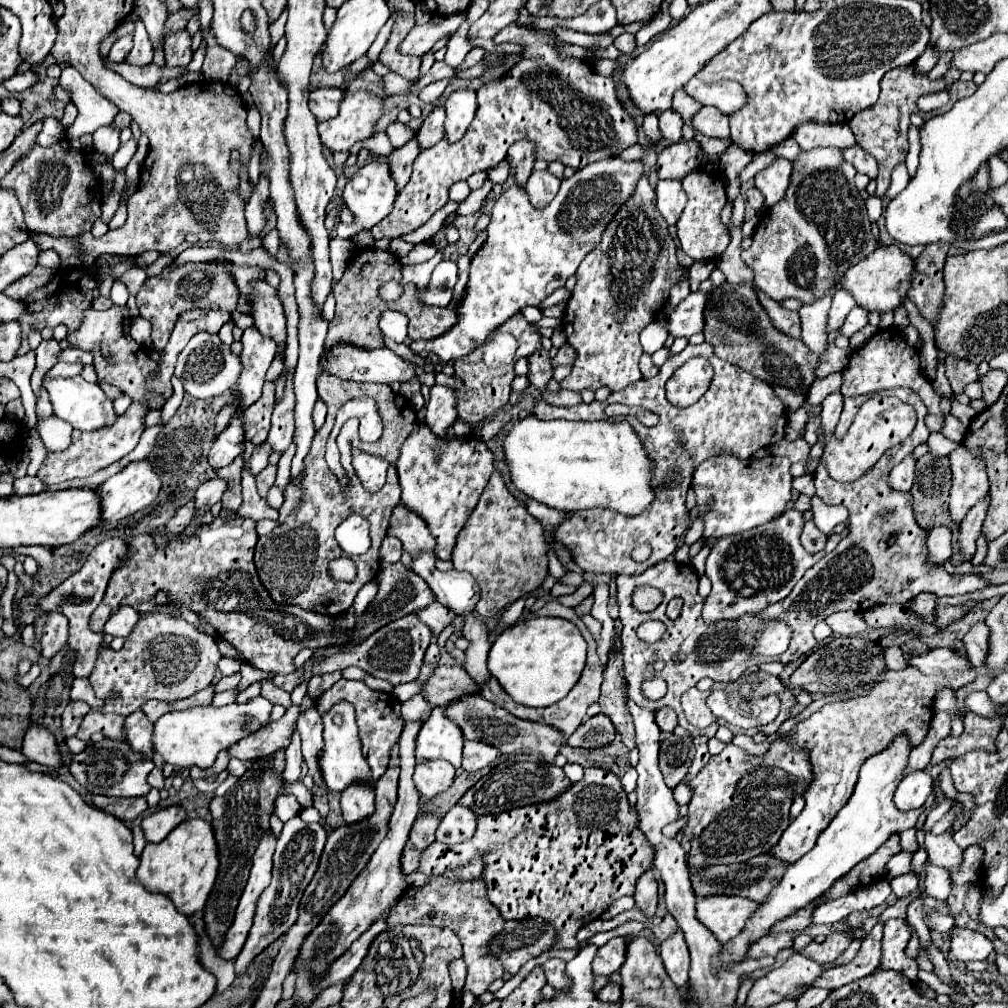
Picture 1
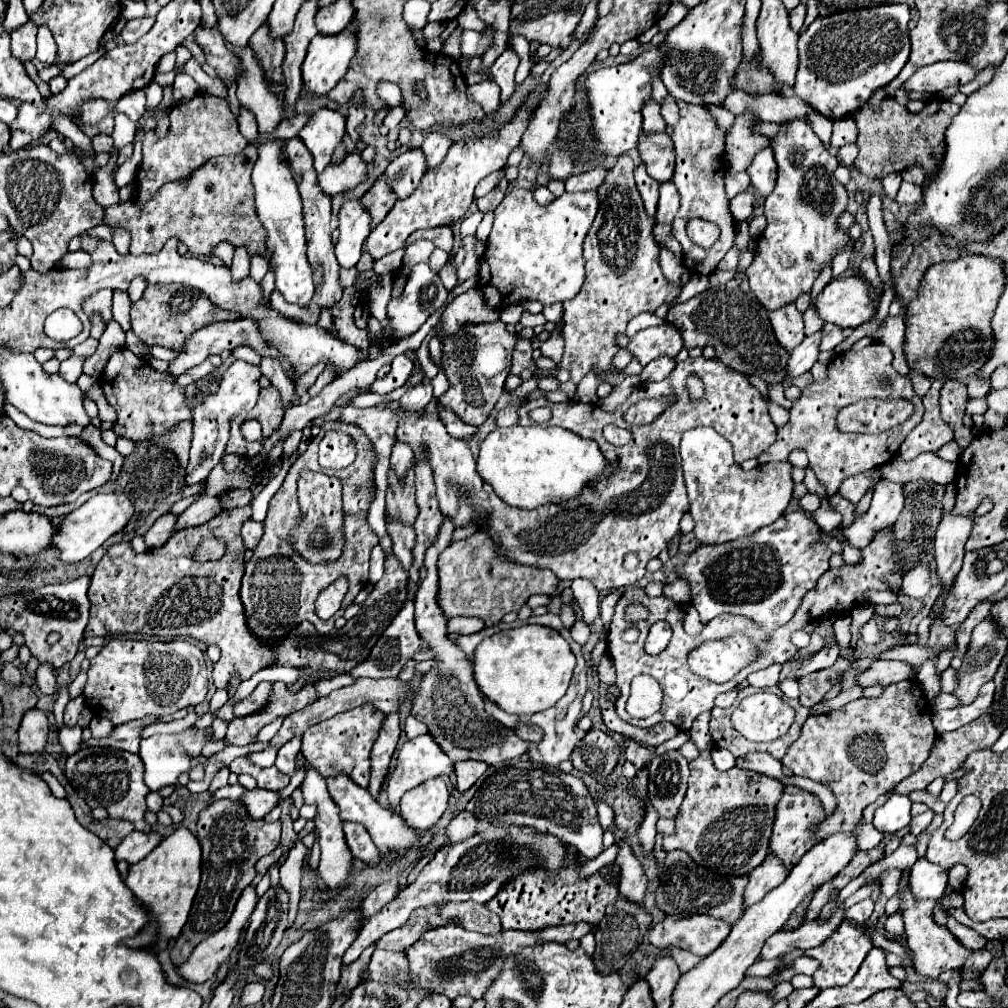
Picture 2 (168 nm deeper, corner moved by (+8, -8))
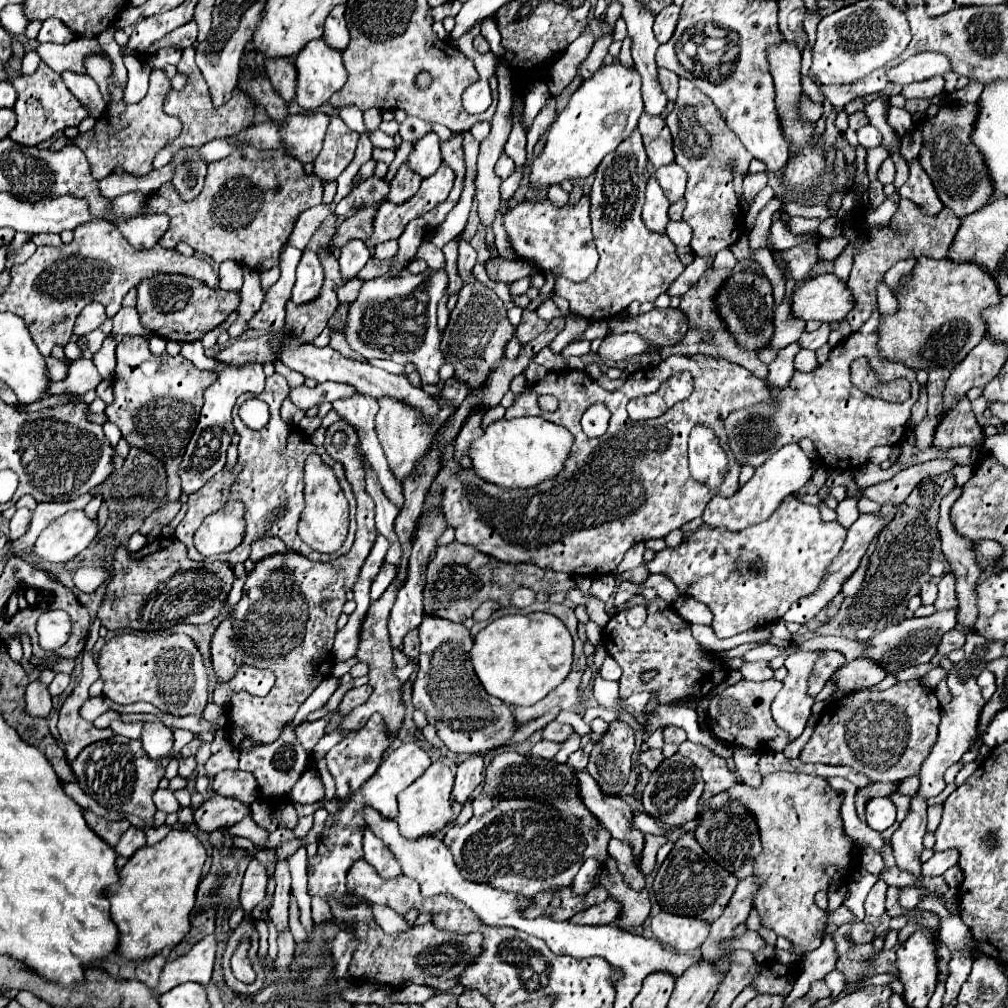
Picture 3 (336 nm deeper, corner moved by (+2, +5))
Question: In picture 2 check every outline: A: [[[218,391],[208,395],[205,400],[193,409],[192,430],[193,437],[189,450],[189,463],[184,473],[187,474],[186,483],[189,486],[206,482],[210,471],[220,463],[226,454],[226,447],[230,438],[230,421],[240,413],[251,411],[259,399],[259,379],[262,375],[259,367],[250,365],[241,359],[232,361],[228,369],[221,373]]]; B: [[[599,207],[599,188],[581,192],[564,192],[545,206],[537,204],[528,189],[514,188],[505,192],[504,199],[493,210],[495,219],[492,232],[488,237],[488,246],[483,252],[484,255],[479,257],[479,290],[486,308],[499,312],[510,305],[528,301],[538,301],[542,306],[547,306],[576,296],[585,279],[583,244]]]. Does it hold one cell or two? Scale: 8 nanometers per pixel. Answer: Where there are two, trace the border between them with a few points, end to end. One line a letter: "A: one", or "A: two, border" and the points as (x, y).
A: one
B: one

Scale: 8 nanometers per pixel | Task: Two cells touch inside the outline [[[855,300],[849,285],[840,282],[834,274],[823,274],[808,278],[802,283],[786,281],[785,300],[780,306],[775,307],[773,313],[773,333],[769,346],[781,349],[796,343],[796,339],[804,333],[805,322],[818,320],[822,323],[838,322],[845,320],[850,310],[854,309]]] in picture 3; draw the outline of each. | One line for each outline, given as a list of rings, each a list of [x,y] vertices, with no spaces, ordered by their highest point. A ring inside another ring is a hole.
[[[829,273],[809,277],[797,285],[792,293],[791,313],[804,323],[808,320],[832,323],[845,320],[854,303],[849,285]]]
[[[786,281],[785,300],[780,306],[775,307],[773,313],[773,333],[769,346],[781,349],[796,343],[796,339],[804,333],[805,323],[791,313],[791,298],[794,289],[797,288],[795,281]]]

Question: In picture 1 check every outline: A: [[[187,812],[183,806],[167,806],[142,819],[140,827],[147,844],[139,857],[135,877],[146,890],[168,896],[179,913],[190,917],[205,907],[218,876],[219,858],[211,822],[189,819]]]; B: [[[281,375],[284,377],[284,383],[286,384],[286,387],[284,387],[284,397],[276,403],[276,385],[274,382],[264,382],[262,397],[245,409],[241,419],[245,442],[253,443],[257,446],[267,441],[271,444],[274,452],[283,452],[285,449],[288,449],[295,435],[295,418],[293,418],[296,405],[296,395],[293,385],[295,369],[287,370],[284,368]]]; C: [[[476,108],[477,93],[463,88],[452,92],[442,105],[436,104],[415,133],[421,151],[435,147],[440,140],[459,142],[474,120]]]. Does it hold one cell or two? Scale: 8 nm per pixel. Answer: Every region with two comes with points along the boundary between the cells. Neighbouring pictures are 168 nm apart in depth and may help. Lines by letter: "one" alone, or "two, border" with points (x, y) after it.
A: two, border (187, 818), (160, 842), (147, 843)
B: two, border (276, 403), (272, 408), (270, 416), (267, 440)
C: two, border (442, 105), (444, 111), (443, 139)

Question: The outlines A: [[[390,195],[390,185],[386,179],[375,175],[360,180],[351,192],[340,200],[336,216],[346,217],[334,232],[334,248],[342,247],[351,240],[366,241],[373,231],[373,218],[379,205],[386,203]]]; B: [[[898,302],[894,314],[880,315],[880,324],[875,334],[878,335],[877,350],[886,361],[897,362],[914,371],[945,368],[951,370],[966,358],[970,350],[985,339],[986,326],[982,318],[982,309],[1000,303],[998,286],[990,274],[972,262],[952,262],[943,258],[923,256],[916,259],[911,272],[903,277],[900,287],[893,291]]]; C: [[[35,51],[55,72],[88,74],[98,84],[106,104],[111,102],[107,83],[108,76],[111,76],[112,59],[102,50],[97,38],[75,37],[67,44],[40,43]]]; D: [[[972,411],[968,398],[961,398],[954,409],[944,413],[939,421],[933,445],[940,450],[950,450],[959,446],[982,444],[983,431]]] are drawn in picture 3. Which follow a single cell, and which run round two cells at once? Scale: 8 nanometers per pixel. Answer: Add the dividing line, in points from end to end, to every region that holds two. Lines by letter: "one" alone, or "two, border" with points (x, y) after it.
A: two, border (378, 205), (359, 207), (346, 217)
B: one
C: two, border (105, 54), (91, 53), (88, 55), (83, 60), (83, 67), (86, 73)
D: one

